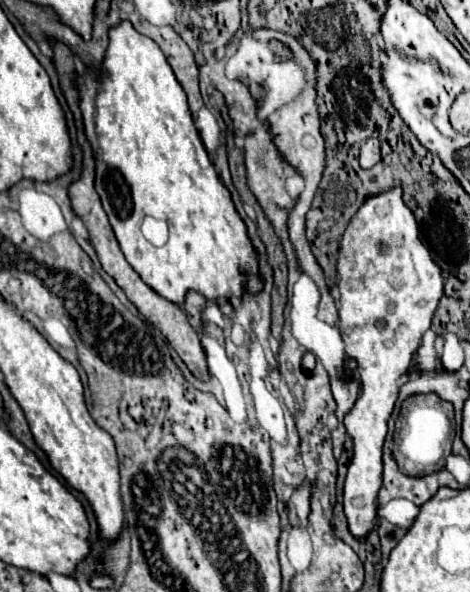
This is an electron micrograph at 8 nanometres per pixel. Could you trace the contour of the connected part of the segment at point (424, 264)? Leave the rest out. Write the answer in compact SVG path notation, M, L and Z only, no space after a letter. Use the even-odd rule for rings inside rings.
M402 187L368 197L350 219L340 243L338 273L340 335L346 345L344 351L356 361L356 373L362 381L360 397L344 417L344 427L354 441L354 455L344 485L344 513L352 537L356 541L366 541L370 531L376 529L376 497L382 487L382 445L388 431L388 419L398 397L398 379L408 373L410 357L416 351L420 337L430 329L432 317L444 295L442 269L432 259L432 251L420 239L420 225L412 209L402 199Z

